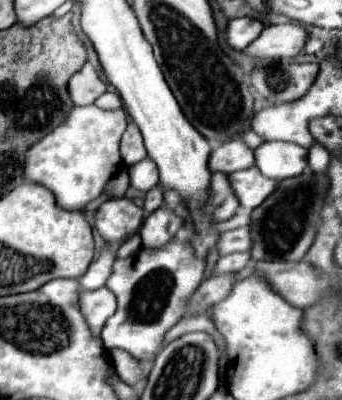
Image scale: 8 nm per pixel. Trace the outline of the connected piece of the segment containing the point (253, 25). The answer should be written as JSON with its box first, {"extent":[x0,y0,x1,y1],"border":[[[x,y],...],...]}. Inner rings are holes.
{"extent":[226,18,264,50],"border":[[[234,18],[228,22],[228,32],[226,32],[226,38],[228,38],[228,44],[236,50],[244,50],[246,46],[250,46],[258,34],[264,30],[264,24],[260,20],[254,20],[254,18]]]}

